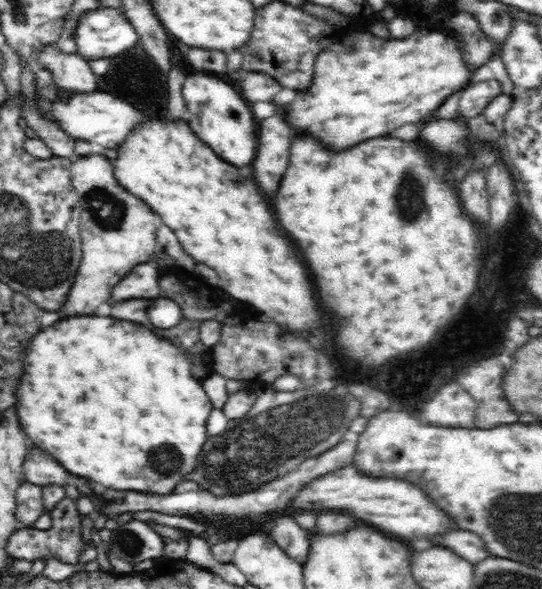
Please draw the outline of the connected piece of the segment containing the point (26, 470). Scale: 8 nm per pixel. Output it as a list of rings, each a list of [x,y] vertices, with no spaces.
[[[34,448],[28,452],[23,462],[23,480],[38,486],[66,486],[70,484],[70,472],[64,470],[52,456],[48,456],[44,450]]]

